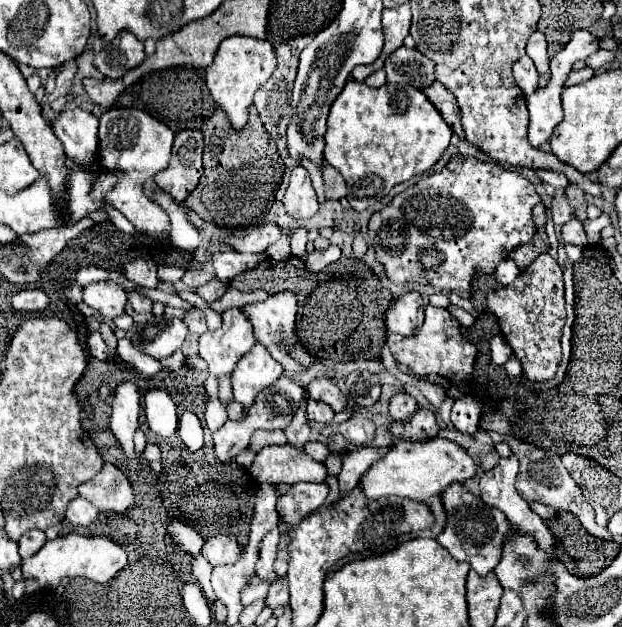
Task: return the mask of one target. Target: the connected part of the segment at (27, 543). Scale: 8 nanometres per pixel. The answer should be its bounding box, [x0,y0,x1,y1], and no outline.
[19,530,47,558]

